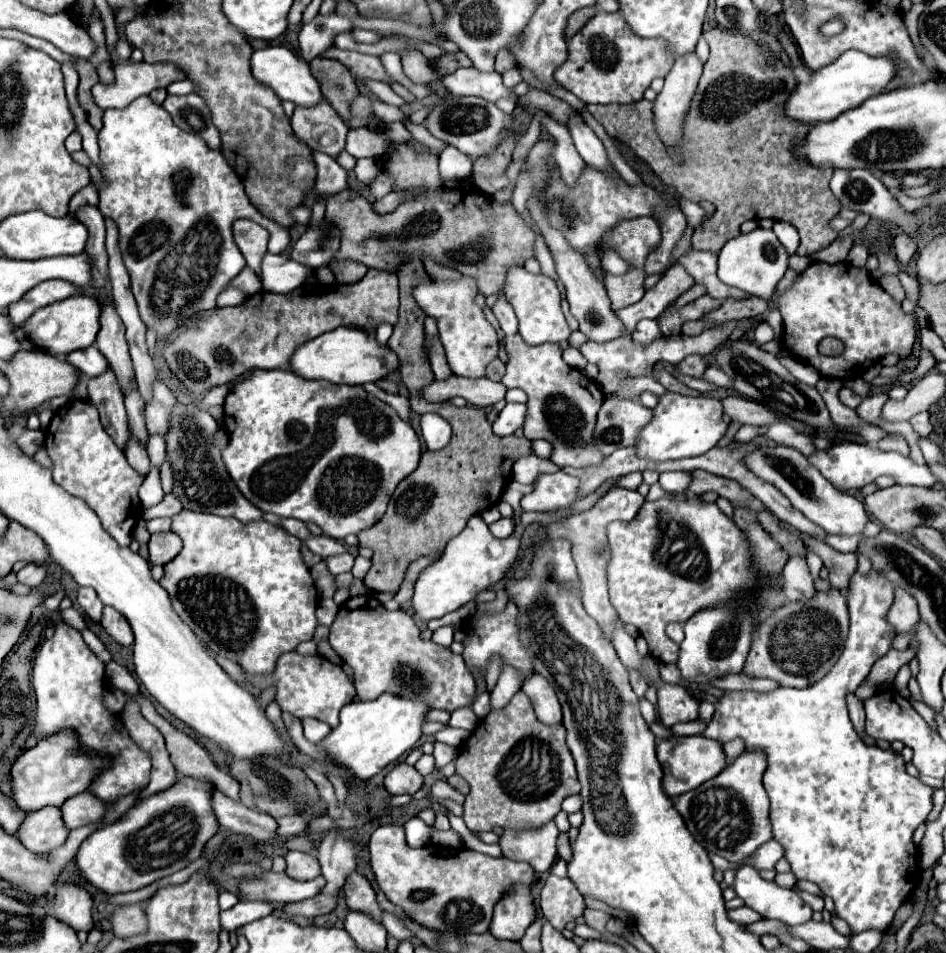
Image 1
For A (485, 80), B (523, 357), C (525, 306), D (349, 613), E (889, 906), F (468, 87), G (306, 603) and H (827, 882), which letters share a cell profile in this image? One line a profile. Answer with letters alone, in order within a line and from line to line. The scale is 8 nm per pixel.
A F
B
C
D
E H
G

